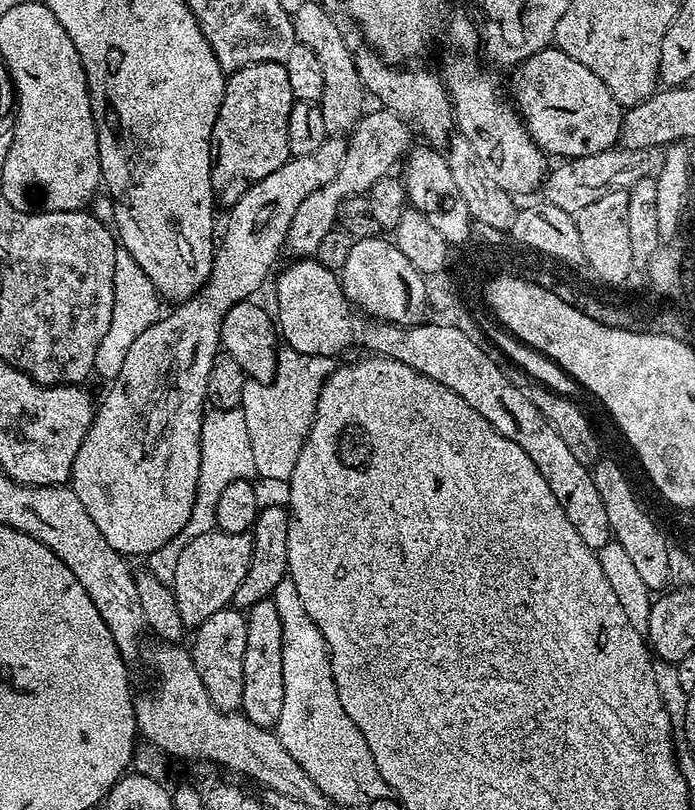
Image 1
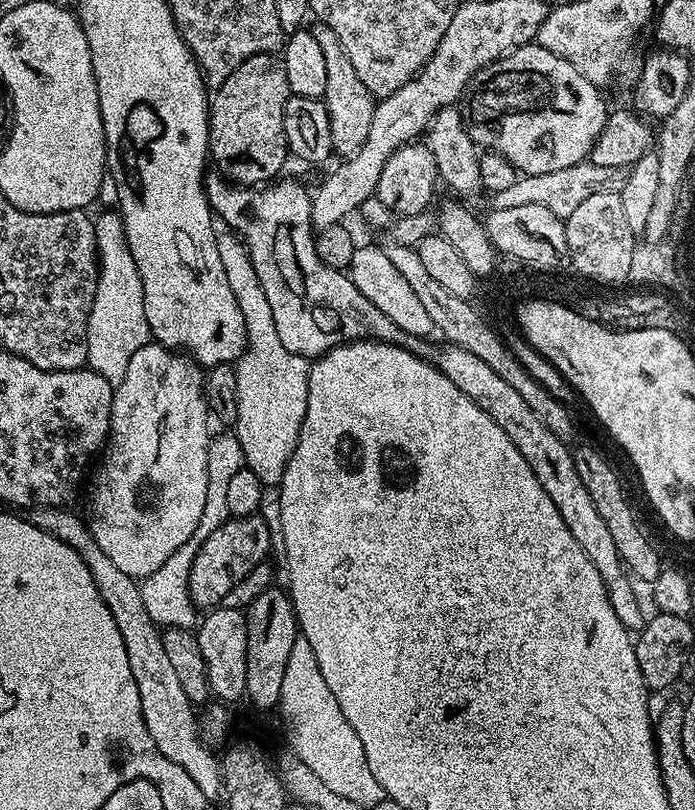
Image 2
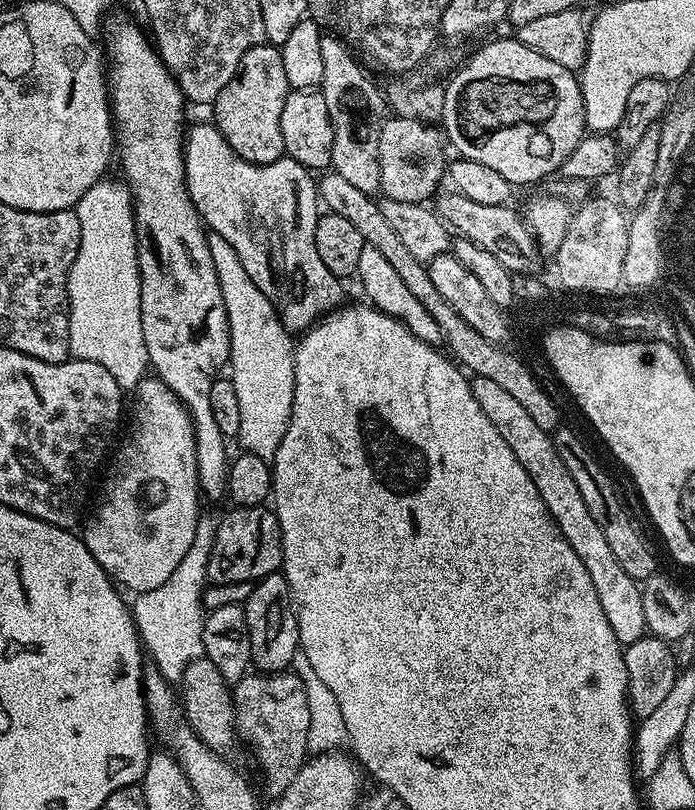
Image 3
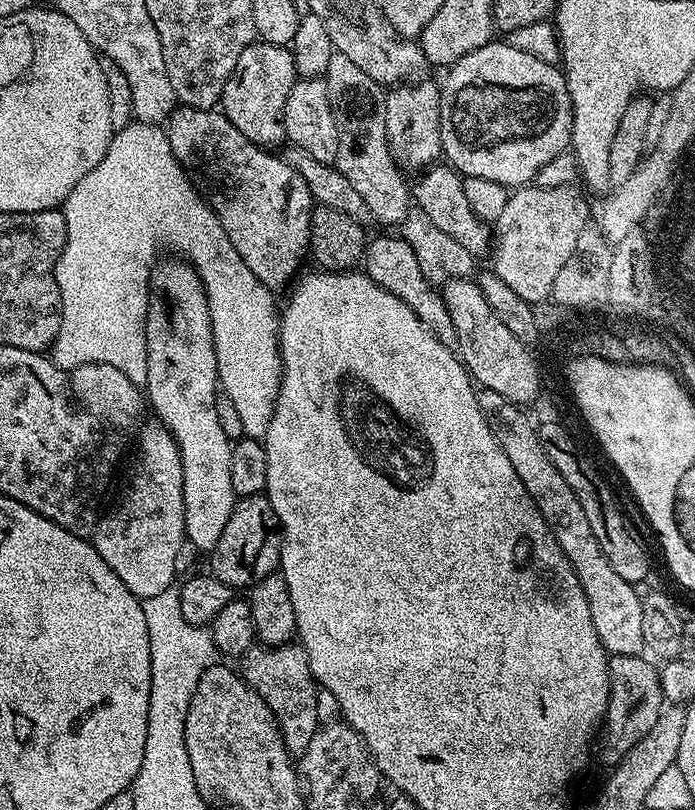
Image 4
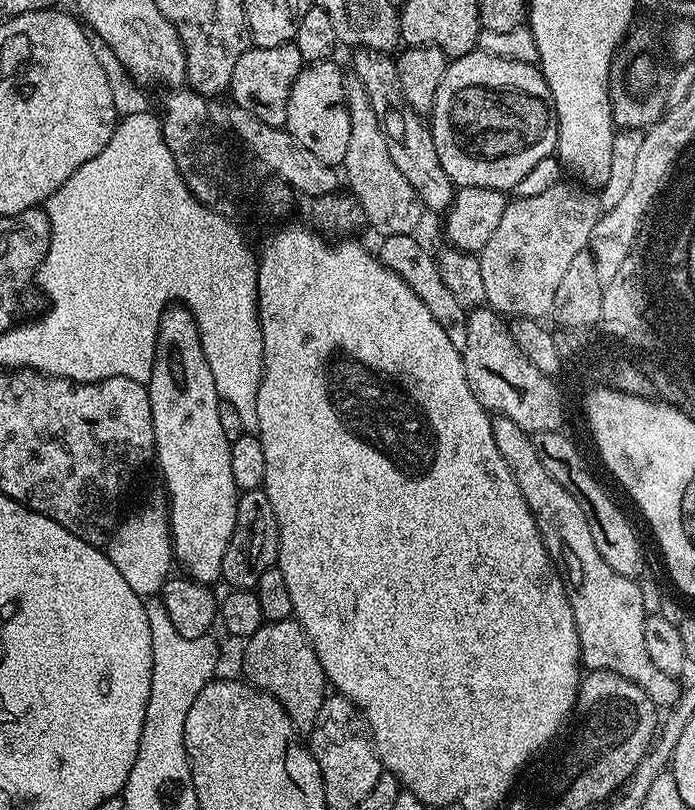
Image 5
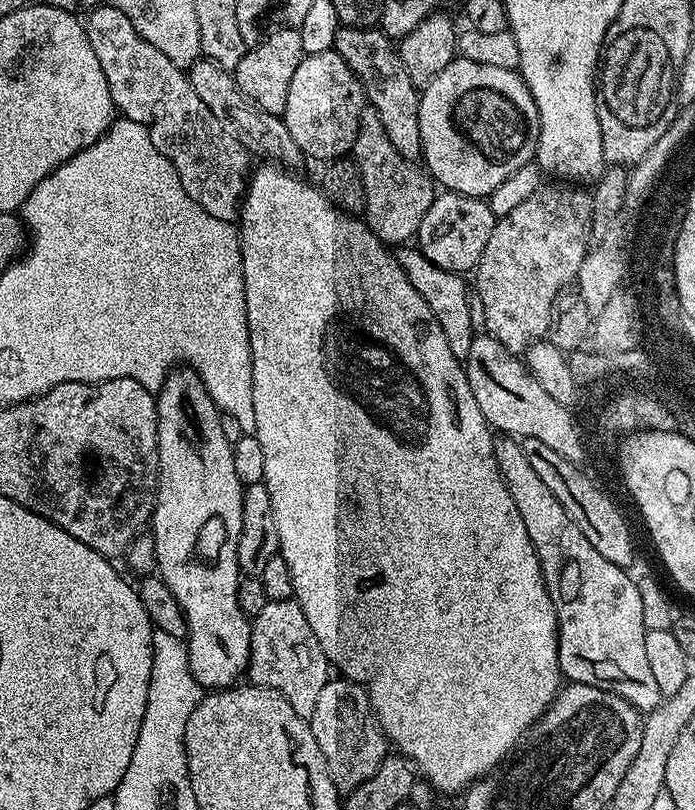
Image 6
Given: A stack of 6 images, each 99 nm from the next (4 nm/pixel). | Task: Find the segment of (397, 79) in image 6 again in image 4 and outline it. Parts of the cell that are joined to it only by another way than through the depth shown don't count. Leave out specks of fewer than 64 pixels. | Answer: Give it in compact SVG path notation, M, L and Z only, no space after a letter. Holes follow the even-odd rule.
M437 162L433 164L431 168L421 171L418 179L420 179L420 181L414 184L415 207L426 214L426 216L430 218L430 221L434 222L435 226L438 226L438 229L442 230L443 233L450 234L459 245L464 246L472 256L475 258L481 258L481 256L487 257L494 244L494 232L485 221L481 220L480 215L470 206L470 202L464 193L464 181L460 173L447 163Z

